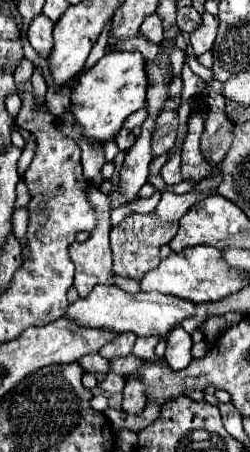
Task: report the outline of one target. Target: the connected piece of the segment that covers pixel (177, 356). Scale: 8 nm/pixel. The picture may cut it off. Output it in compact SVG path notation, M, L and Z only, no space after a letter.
M177 325L169 331L165 343L167 343L165 361L169 363L169 367L175 371L185 369L191 363L191 345L193 345L191 335L181 325Z

